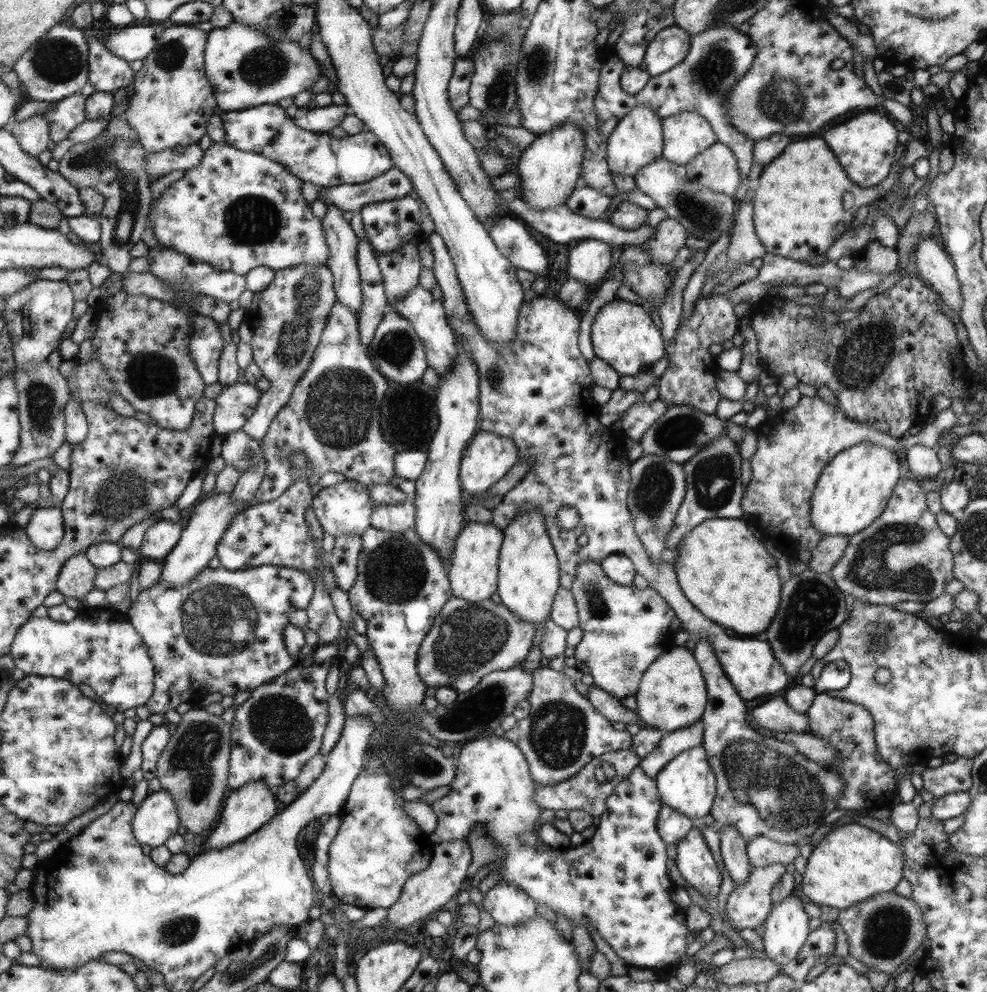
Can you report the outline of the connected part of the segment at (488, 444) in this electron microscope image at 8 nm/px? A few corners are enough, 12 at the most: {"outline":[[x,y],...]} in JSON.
{"outline":[[481,431],[459,473],[482,496],[518,460],[511,439]]}

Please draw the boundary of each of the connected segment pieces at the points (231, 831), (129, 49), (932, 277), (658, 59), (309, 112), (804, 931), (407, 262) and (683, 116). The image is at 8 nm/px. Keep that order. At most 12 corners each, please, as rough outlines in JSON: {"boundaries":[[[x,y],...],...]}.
{"boundaries":[[[261,780],[230,791],[209,850],[238,844],[278,814]],[[134,24],[106,32],[108,50],[129,62],[156,50],[163,25]],[[937,235],[917,242],[919,278],[960,312],[956,267]],[[667,26],[648,43],[641,68],[664,74],[688,56],[690,34]],[[348,105],[308,106],[292,118],[304,130],[330,133]],[[800,898],[766,919],[761,955],[780,970],[798,957],[812,920]],[[416,242],[377,254],[387,306],[419,284]],[[683,110],[663,123],[663,157],[680,166],[718,141]]]}

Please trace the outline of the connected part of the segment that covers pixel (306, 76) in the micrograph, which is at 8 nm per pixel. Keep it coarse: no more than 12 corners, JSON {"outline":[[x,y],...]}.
{"outline":[[234,21],[207,33],[217,106],[236,112],[310,91],[320,62]]}

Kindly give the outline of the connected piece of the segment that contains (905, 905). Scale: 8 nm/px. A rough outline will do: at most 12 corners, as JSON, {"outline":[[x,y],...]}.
{"outline":[[894,891],[840,911],[849,955],[889,975],[928,932]]}

